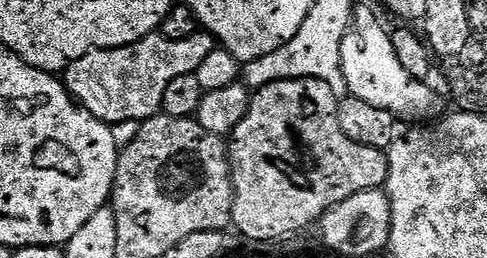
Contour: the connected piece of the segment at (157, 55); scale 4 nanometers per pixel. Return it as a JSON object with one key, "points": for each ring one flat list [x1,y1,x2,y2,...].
{"points":[[207,32,186,36,186,40,170,40,163,34,147,34,134,46,118,50,92,50,82,60,72,62,63,71,62,81,69,94,100,122,133,122,139,124,161,113,170,80,195,74,218,42]]}

